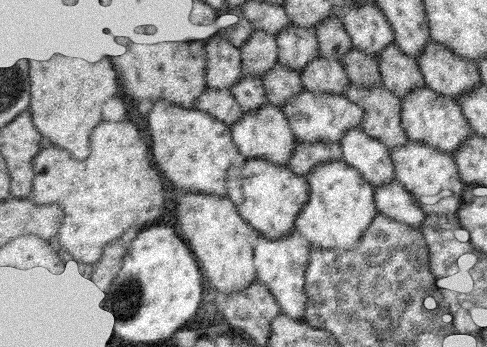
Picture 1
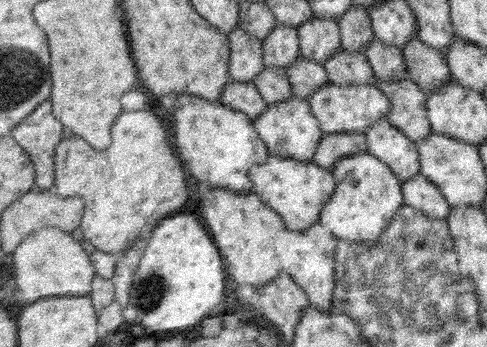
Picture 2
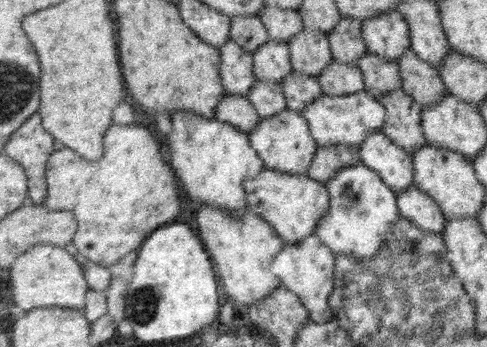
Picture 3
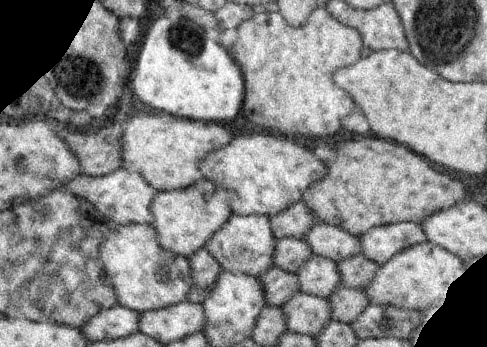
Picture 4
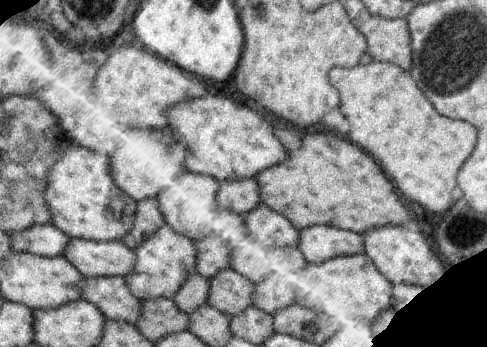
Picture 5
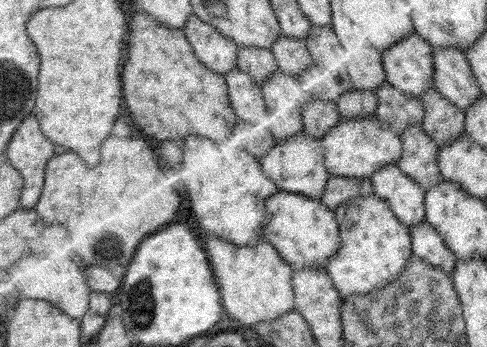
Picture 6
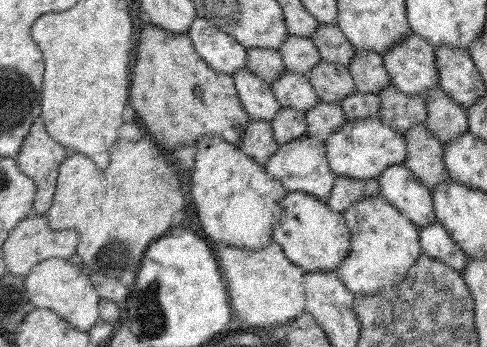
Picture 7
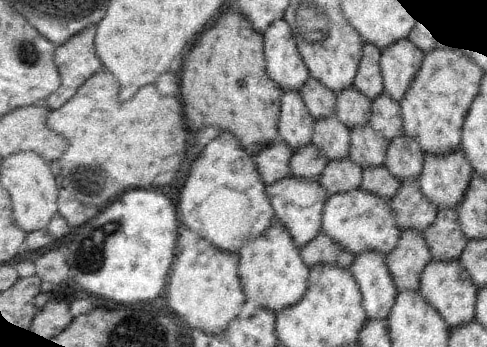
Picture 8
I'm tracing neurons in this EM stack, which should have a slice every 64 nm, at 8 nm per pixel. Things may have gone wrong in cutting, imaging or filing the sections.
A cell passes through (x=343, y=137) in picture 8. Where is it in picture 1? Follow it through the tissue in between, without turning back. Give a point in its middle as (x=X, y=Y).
(x=261, y=53)

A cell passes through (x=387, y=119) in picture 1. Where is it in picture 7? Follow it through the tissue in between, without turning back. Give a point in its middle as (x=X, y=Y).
(x=426, y=160)

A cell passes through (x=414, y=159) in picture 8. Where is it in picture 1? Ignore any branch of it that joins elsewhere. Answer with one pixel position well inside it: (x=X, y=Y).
(x=334, y=40)

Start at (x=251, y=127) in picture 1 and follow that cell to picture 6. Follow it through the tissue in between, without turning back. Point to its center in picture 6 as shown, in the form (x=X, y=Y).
(x=298, y=166)

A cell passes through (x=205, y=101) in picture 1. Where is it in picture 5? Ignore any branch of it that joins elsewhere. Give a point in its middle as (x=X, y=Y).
(x=241, y=197)

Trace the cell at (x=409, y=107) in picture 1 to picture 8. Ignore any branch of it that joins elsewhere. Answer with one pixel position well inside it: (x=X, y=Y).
(x=447, y=288)

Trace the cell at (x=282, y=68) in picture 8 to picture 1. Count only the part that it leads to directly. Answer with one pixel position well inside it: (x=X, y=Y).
(x=199, y=18)

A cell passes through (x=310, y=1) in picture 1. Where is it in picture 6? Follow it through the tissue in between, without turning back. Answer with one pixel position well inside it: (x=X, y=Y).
(x=324, y=48)

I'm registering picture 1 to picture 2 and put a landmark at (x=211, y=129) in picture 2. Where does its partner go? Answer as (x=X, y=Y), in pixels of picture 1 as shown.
(x=191, y=142)

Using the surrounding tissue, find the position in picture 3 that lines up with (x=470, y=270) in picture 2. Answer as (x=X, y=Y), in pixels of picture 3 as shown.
(x=462, y=273)

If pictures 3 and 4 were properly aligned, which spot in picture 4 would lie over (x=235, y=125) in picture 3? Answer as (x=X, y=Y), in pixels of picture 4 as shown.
(x=292, y=211)

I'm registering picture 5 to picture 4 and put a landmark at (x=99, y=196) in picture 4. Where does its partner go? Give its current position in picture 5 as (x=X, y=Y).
(x=79, y=117)

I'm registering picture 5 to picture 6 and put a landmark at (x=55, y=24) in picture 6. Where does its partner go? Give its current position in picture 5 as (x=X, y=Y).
(x=451, y=149)

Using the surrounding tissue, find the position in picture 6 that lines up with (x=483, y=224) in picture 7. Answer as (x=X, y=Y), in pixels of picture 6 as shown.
(x=479, y=236)

